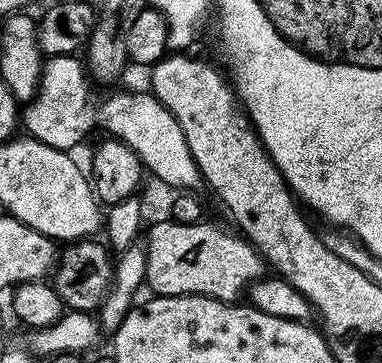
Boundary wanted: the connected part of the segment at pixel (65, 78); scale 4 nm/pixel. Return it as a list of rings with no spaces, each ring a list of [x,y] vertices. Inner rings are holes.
[[[71,54],[51,55],[40,67],[40,80],[36,83],[36,93],[27,99],[22,110],[22,126],[27,137],[37,138],[50,148],[65,152],[75,151],[75,146],[83,140],[86,128],[94,120],[92,94],[88,91],[90,78],[81,59]]]

